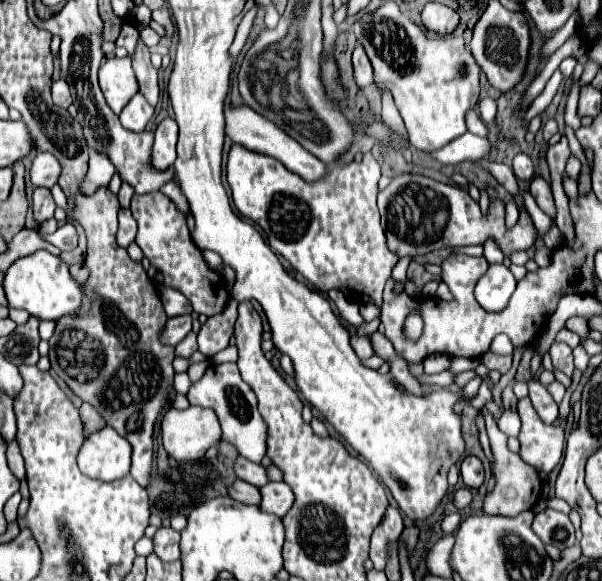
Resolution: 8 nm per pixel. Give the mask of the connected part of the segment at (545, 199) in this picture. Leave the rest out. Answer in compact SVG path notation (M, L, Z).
M534 177L532 185L530 185L530 193L536 199L538 207L552 219L556 219L556 205L554 205L554 197L552 197L552 189L550 183L542 177Z

